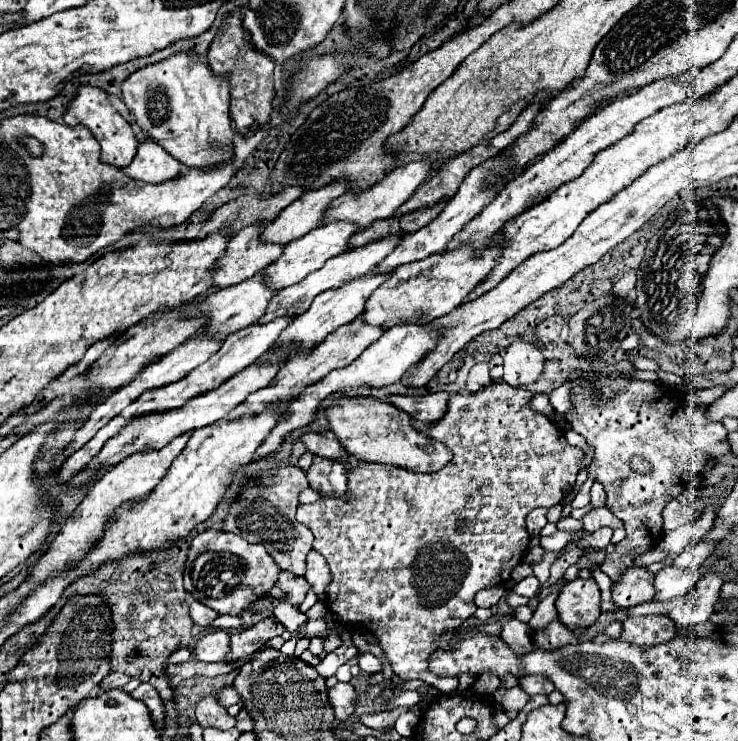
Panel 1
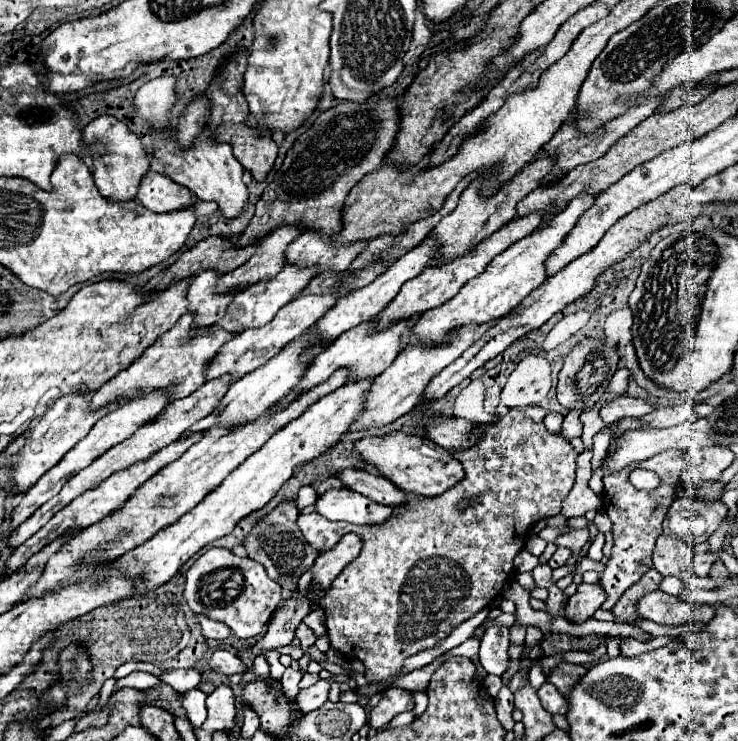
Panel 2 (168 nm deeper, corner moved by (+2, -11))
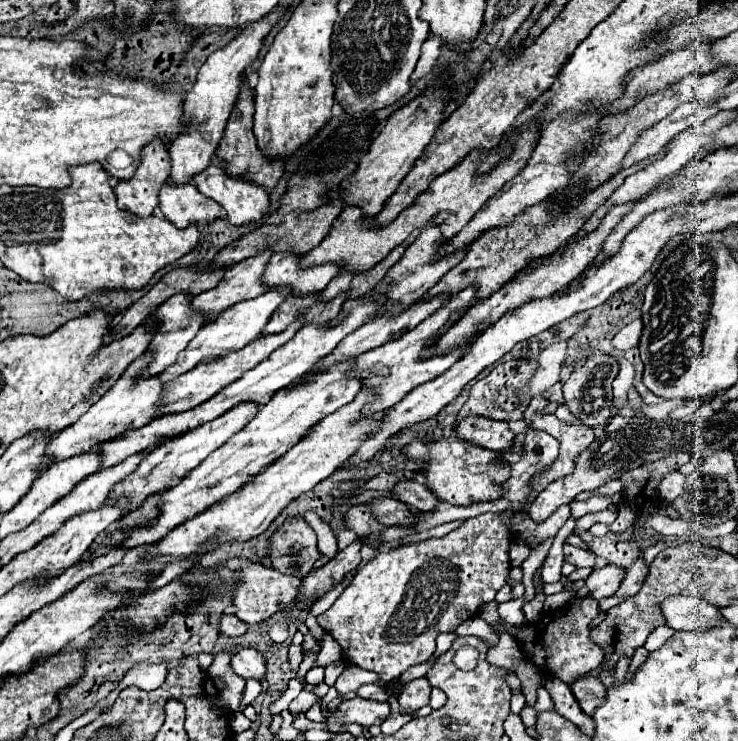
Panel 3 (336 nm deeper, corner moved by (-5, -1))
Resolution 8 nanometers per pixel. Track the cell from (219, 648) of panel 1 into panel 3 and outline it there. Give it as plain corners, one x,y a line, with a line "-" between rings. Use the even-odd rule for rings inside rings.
242,649
232,657
232,667
236,675
244,679
262,681
266,673
266,659
256,649

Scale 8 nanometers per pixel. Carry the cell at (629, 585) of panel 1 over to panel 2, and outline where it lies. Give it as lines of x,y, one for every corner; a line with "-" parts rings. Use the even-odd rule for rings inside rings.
651,591
637,601
637,613
643,619
665,625
685,625
685,623
709,623
715,617
713,605
689,607
673,595
663,591

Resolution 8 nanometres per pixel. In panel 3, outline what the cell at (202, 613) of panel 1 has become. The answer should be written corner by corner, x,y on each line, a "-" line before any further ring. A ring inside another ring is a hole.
222,615
220,631
228,637
240,637
248,631
248,625
244,621
240,621
236,615

